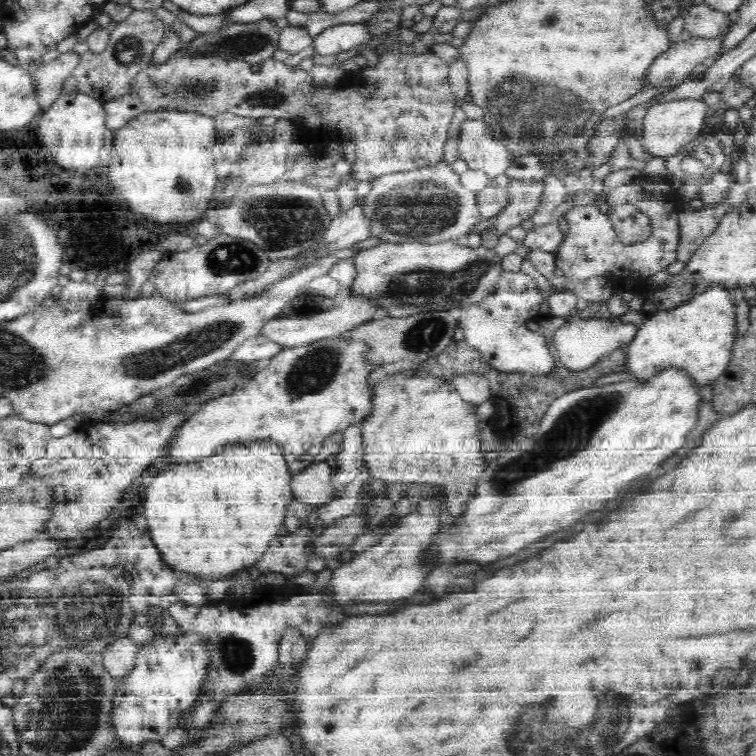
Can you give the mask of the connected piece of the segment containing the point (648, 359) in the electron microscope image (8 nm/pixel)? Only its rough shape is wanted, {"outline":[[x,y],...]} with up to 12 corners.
{"outline":[[718,281],[645,318],[627,370],[683,366],[700,387],[739,337],[734,292]]}

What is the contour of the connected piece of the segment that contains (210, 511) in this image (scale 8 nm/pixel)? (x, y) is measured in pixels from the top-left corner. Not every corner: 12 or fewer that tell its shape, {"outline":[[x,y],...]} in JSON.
{"outline":[[280,441],[168,460],[144,515],[167,564],[222,580],[284,533]]}

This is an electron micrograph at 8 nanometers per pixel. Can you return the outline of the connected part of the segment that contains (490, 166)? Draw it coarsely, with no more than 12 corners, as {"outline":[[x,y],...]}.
{"outline":[[463,121],[458,152],[490,181],[514,154],[485,121]]}

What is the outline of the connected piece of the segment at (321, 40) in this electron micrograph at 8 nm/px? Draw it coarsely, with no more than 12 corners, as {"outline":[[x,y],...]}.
{"outline":[[337,23],[314,39],[328,56],[369,40],[360,23]]}

